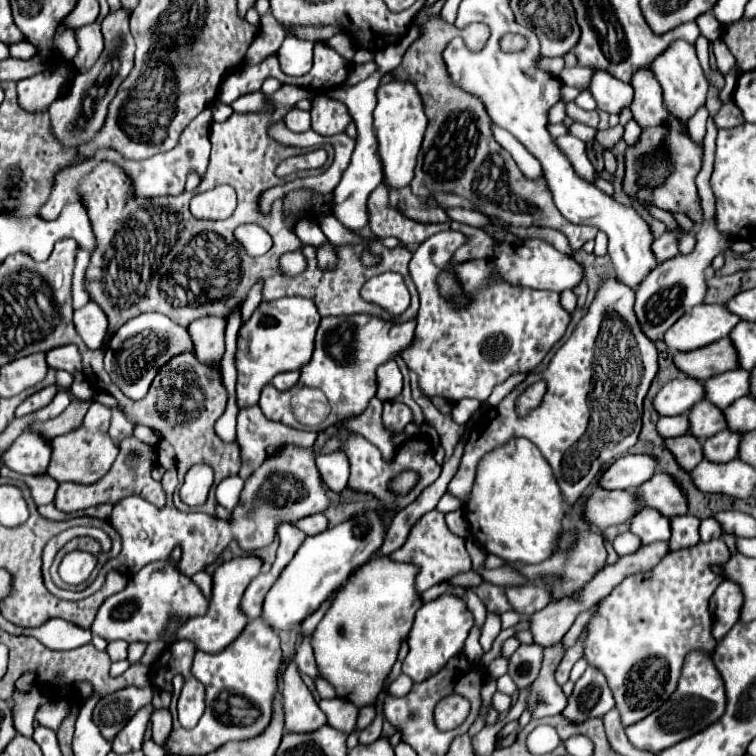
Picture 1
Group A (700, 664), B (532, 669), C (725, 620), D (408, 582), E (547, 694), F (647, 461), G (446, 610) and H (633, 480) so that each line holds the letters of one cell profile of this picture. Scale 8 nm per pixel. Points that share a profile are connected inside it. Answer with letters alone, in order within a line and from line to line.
A
B
C
D
E
F H
G

